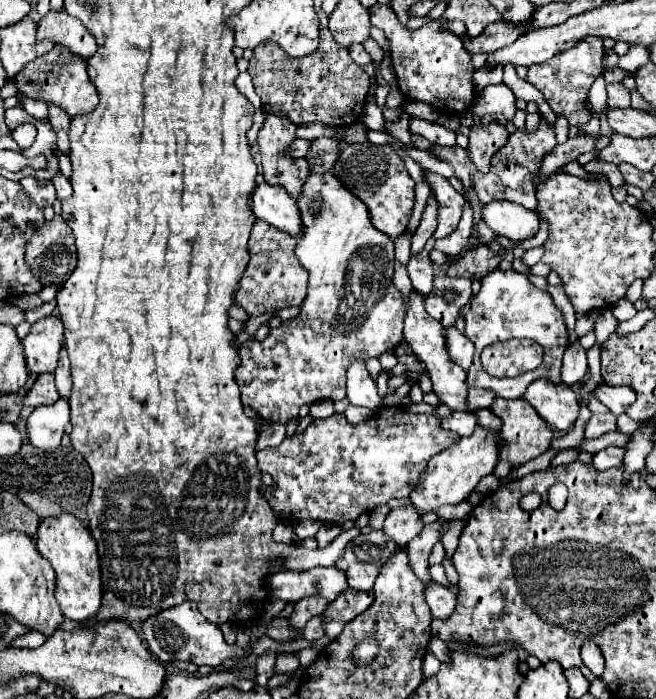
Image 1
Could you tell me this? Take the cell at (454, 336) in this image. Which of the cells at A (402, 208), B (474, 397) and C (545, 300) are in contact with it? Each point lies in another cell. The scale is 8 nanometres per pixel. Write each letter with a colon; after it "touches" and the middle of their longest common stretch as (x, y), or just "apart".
A: apart
B: apart
C: touches (474, 350)

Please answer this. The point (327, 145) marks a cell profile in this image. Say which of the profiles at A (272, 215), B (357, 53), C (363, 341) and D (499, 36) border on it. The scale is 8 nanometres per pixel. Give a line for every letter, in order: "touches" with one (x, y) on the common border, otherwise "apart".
A: apart
B: apart
C: touches (320, 173)
D: apart

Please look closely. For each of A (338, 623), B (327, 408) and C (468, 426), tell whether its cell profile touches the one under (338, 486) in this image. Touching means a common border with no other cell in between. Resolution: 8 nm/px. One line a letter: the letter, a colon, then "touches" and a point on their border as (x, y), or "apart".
A: apart
B: touches (325, 417)
C: touches (447, 429)

